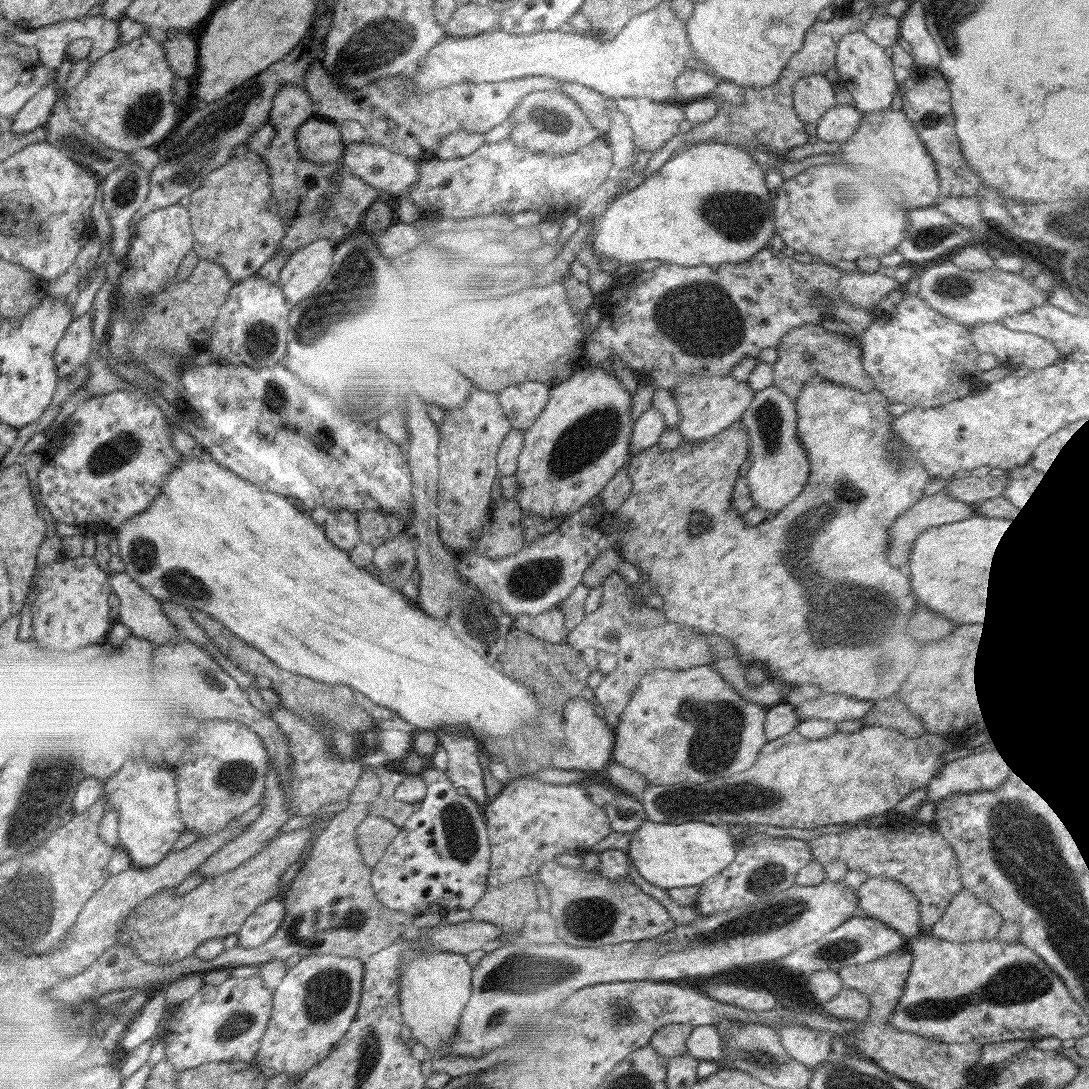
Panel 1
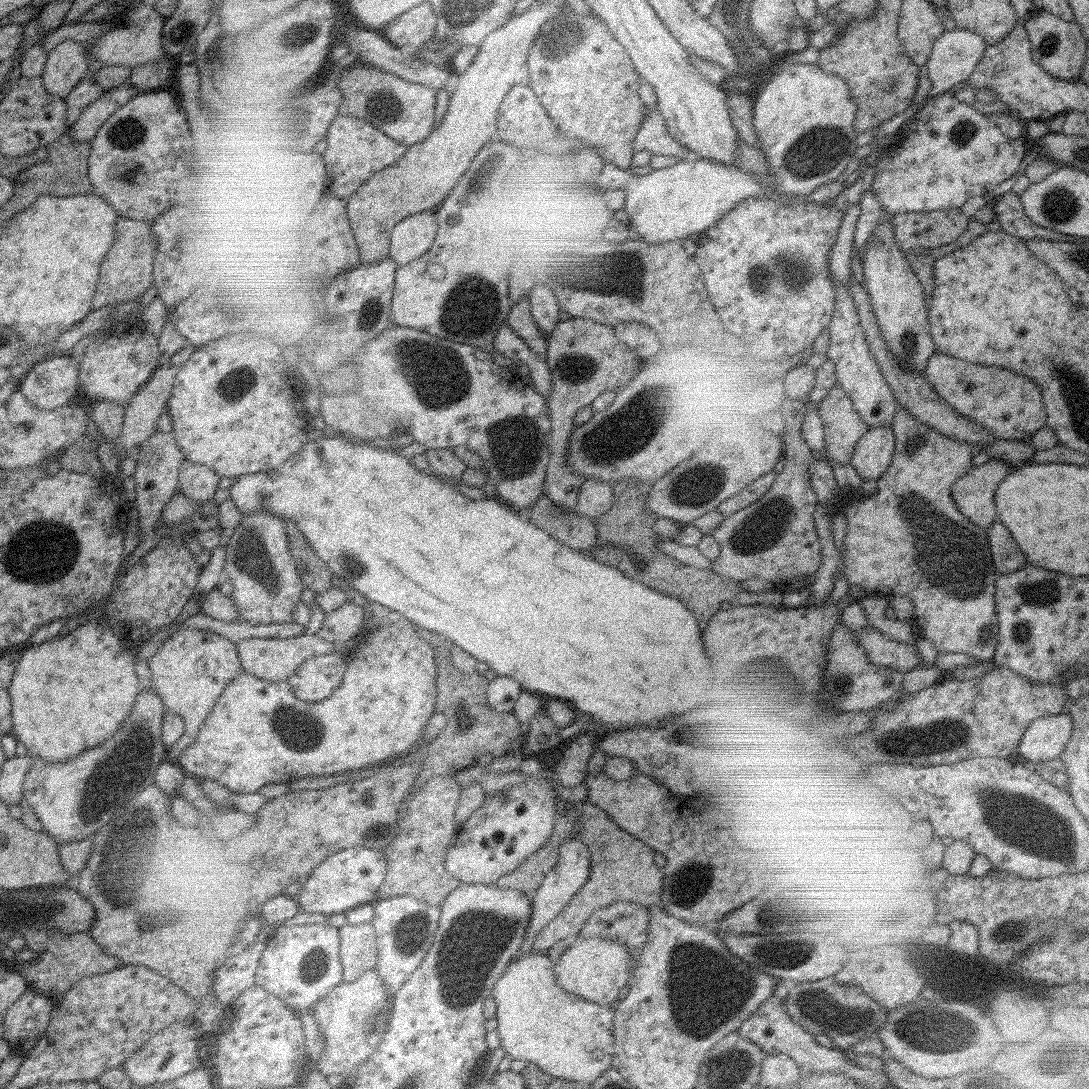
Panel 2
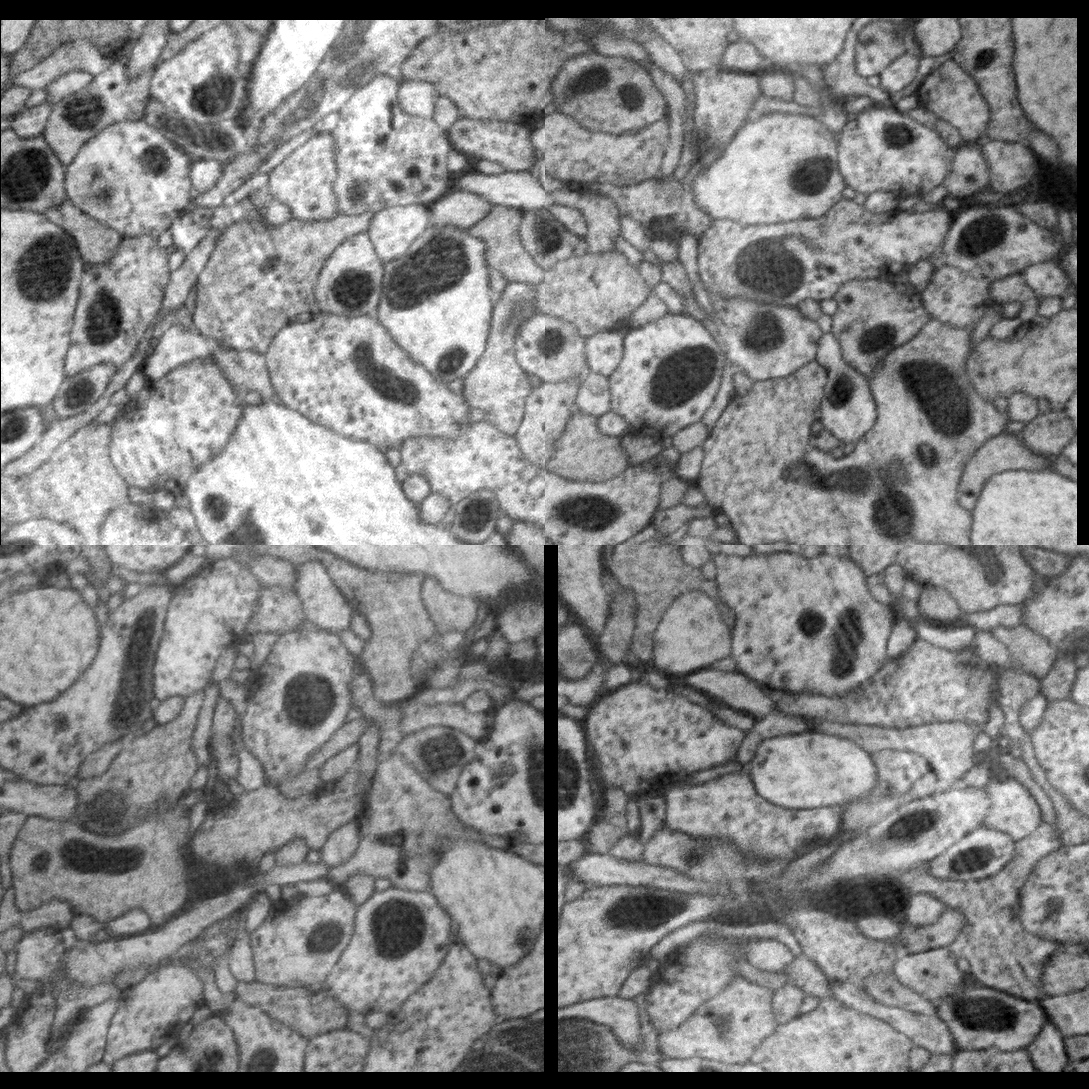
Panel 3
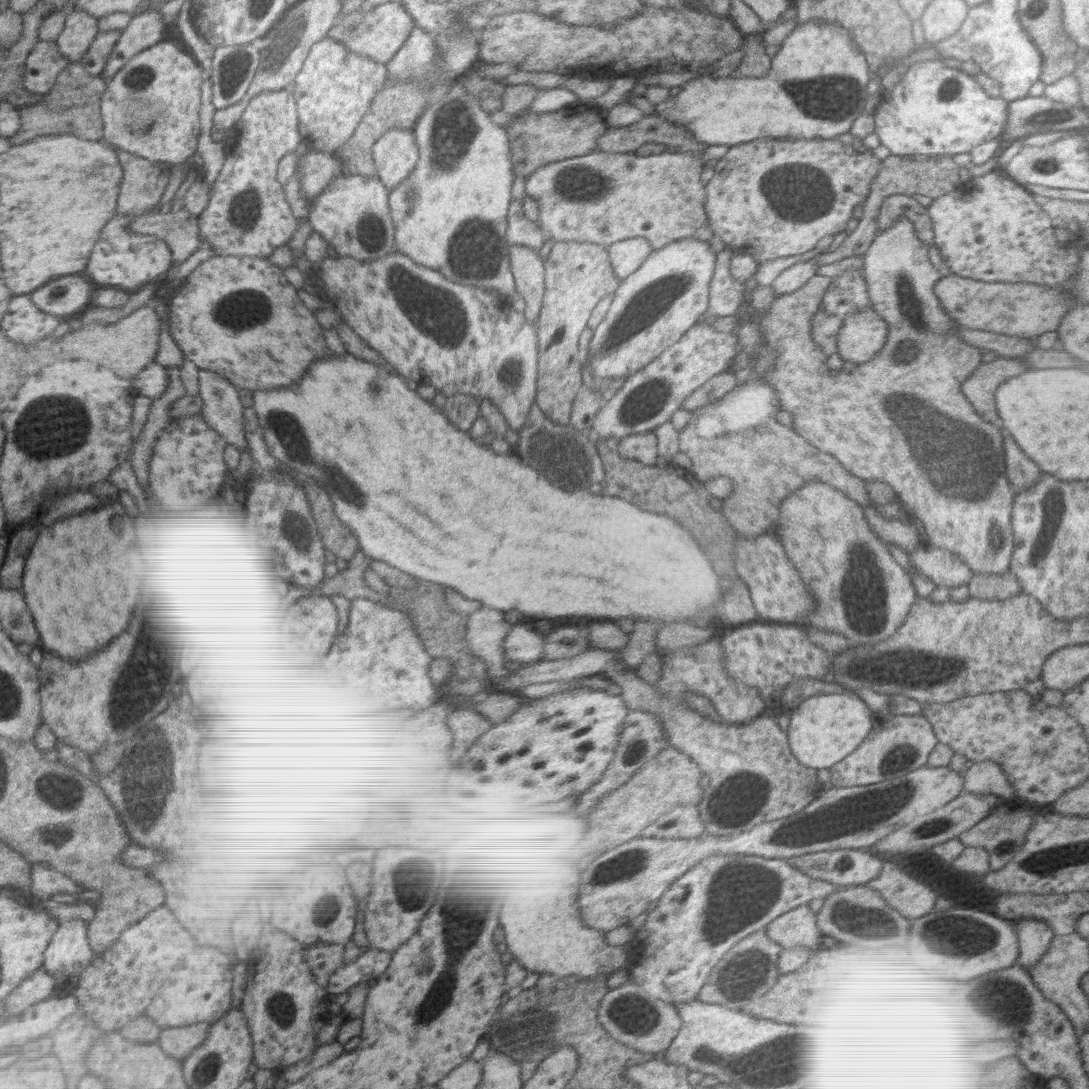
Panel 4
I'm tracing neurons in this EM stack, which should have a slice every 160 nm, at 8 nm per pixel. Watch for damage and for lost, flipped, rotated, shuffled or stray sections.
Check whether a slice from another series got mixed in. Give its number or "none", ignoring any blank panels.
none

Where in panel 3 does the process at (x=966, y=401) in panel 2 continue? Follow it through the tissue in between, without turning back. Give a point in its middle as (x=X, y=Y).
(x=1049, y=357)

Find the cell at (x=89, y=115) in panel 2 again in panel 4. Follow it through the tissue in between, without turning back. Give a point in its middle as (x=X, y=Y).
(x=145, y=30)

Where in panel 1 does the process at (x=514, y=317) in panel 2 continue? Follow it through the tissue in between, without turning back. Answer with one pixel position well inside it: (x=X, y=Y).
(x=444, y=592)

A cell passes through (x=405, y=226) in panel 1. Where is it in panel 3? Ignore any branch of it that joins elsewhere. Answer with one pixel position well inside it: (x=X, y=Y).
(x=460, y=208)

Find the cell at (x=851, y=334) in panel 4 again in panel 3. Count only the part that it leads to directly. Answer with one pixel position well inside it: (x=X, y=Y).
(x=848, y=411)

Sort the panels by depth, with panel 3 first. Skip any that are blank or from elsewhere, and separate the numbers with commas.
3, 1, 4, 2

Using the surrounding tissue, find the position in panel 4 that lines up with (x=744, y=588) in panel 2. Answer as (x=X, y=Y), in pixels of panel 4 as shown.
(x=731, y=491)

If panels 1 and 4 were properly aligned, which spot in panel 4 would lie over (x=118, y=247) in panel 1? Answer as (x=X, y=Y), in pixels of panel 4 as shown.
(x=228, y=134)

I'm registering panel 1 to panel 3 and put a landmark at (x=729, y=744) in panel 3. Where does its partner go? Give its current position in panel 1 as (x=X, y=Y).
(x=616, y=829)

